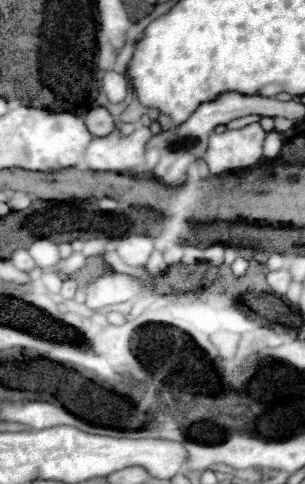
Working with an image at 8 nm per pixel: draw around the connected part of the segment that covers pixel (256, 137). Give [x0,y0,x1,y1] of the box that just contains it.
[205,124,265,174]

